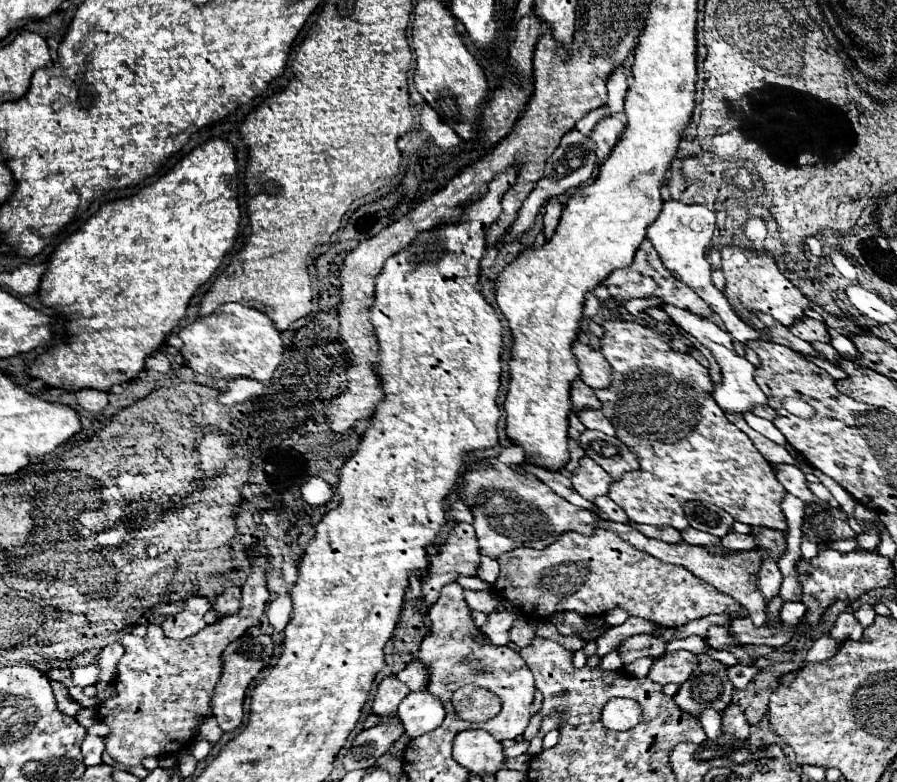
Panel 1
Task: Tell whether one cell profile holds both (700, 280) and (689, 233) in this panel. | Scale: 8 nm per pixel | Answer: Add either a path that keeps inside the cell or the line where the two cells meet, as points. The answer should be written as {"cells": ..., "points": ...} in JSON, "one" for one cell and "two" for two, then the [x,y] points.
{"cells":"one","points":[[691,257]]}

